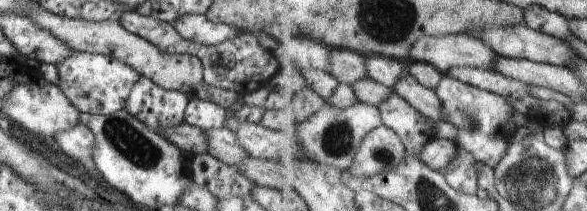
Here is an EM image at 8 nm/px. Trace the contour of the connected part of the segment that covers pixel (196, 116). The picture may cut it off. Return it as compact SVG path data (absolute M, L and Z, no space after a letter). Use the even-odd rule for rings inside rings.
M190 99L185 110L185 121L192 126L208 130L211 128L225 128L227 123L226 110L213 102Z

